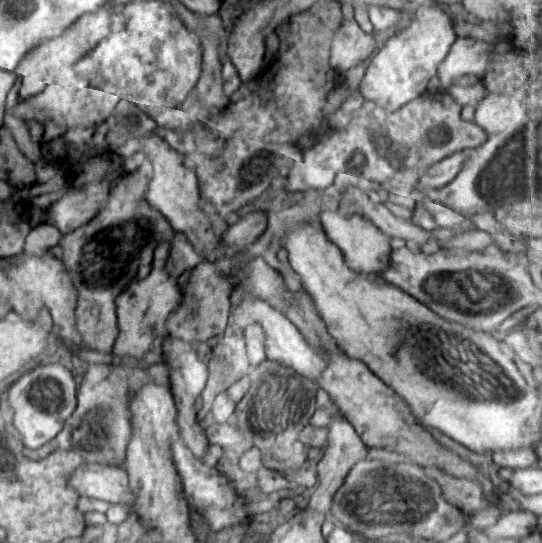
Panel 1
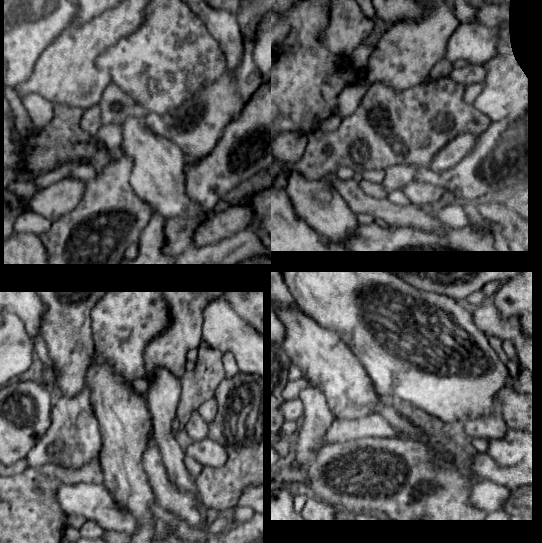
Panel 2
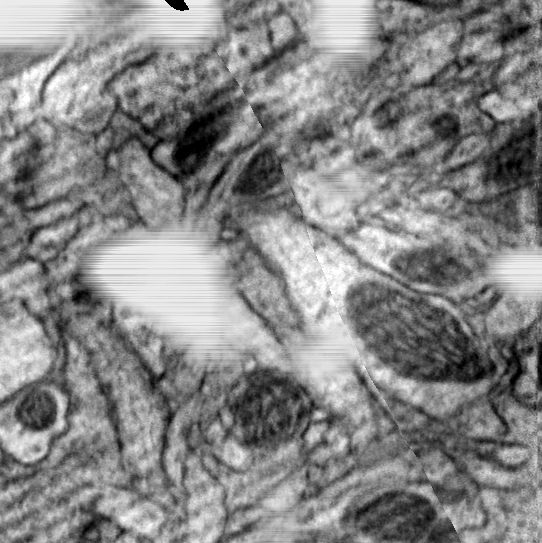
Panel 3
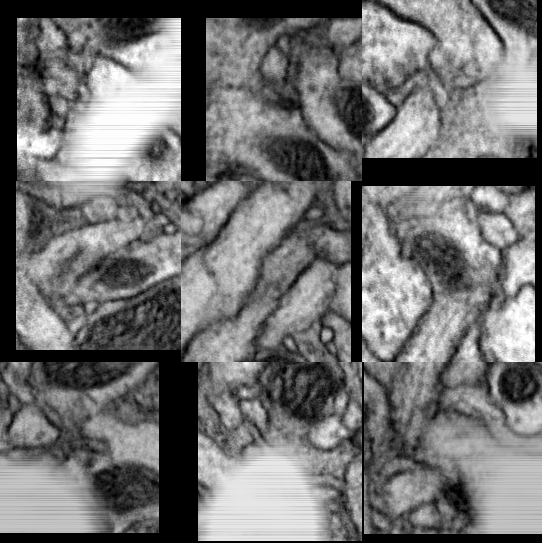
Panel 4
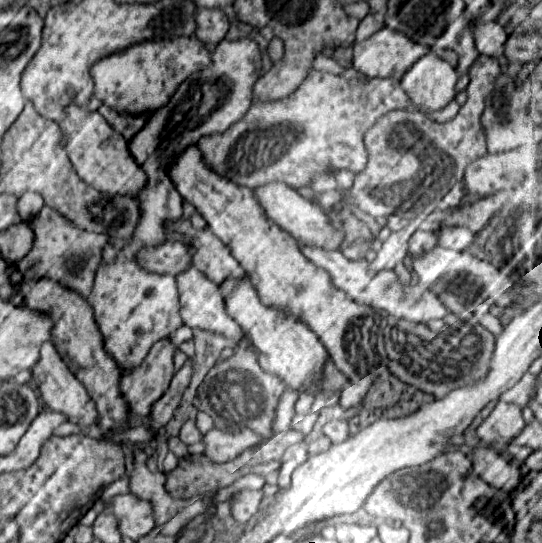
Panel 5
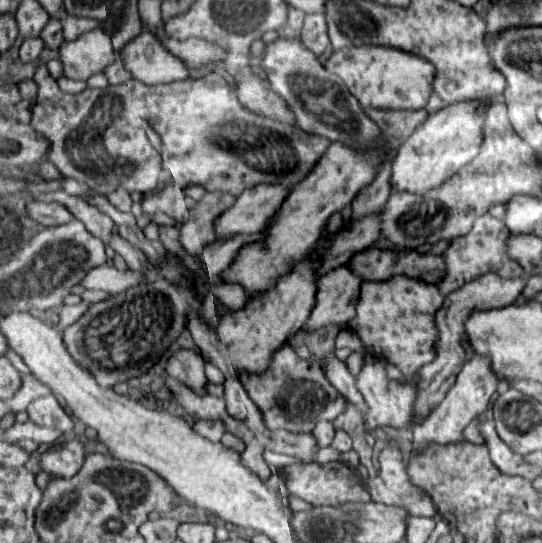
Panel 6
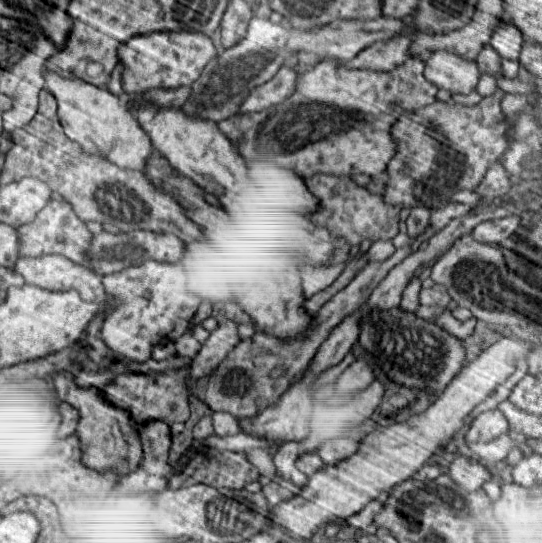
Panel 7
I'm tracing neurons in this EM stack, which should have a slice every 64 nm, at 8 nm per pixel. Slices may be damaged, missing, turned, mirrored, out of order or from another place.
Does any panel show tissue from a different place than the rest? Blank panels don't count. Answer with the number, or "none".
none

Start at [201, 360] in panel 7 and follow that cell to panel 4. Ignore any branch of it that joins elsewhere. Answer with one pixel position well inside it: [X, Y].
[368, 392]

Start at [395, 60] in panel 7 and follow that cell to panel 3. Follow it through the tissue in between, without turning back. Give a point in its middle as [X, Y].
[395, 16]

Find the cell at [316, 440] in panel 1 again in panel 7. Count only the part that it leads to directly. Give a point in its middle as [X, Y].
[333, 452]

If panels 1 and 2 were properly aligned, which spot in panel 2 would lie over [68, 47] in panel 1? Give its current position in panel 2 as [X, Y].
[89, 44]

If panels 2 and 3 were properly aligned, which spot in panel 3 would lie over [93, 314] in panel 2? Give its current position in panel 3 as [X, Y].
[113, 313]

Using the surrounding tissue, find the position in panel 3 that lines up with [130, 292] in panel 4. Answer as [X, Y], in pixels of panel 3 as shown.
[416, 286]

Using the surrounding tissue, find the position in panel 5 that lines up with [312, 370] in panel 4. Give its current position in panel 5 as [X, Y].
[230, 385]

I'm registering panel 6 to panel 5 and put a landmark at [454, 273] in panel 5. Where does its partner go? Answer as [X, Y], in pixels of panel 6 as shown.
[66, 245]

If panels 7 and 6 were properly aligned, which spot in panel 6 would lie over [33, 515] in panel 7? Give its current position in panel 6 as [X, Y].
[513, 531]

